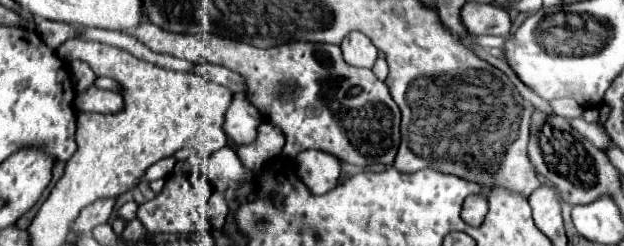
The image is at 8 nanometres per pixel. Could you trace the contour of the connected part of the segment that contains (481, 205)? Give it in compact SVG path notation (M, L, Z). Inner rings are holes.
M475 198L475 208L463 208L461 216L467 224L479 226L487 214L487 202L483 198Z

